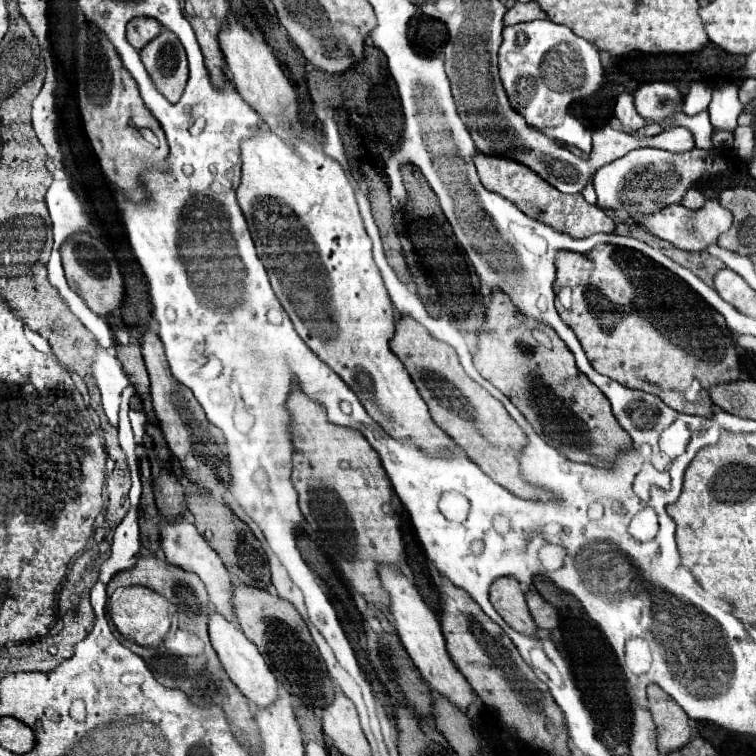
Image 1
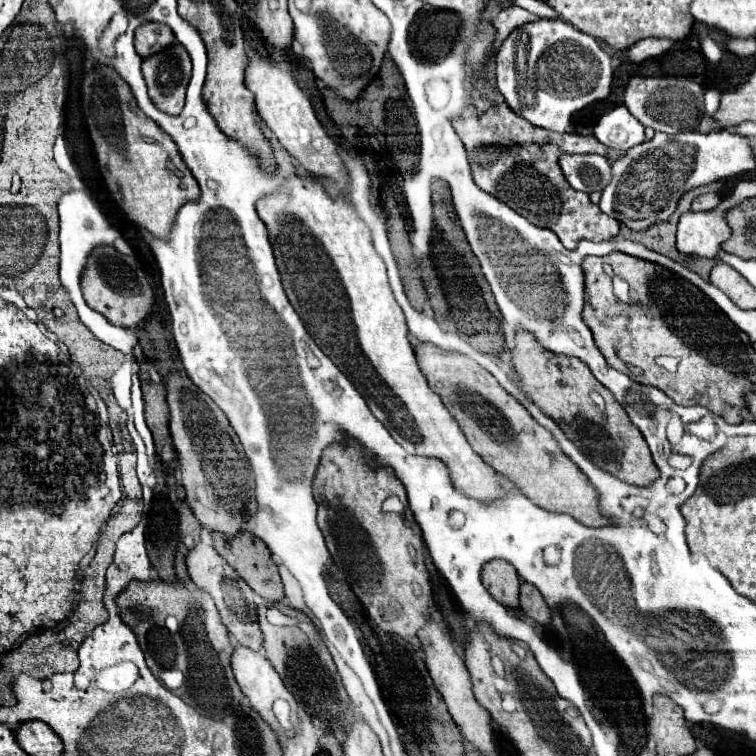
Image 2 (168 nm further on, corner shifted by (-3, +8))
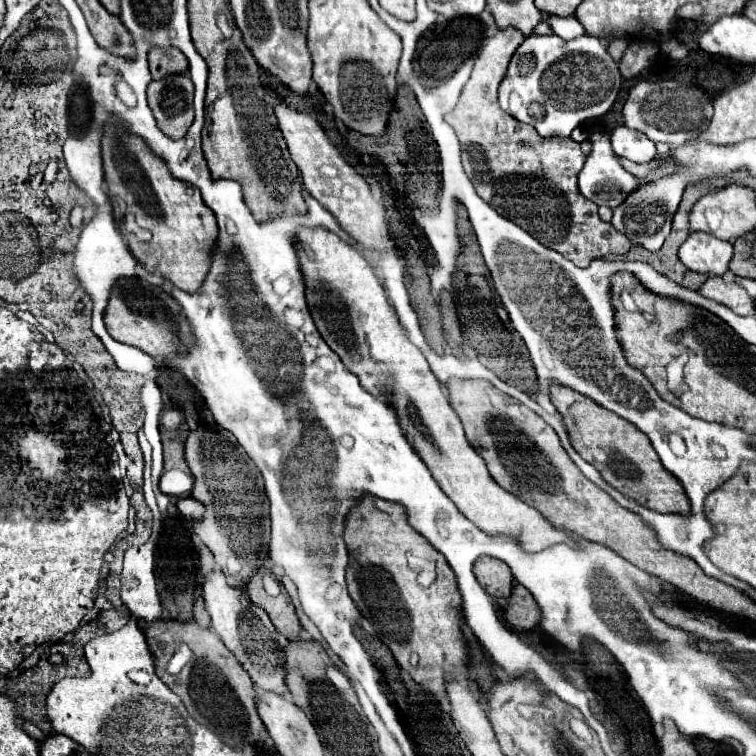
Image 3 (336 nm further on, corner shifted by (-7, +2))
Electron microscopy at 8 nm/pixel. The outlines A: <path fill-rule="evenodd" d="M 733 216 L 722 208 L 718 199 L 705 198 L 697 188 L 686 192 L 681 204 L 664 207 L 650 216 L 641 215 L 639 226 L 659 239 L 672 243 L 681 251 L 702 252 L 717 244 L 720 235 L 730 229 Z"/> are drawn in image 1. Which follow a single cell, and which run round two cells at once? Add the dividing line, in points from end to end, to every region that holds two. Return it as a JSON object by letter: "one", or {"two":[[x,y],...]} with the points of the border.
{"A":{"two":[[707,199],[696,210],[680,204]]}}

